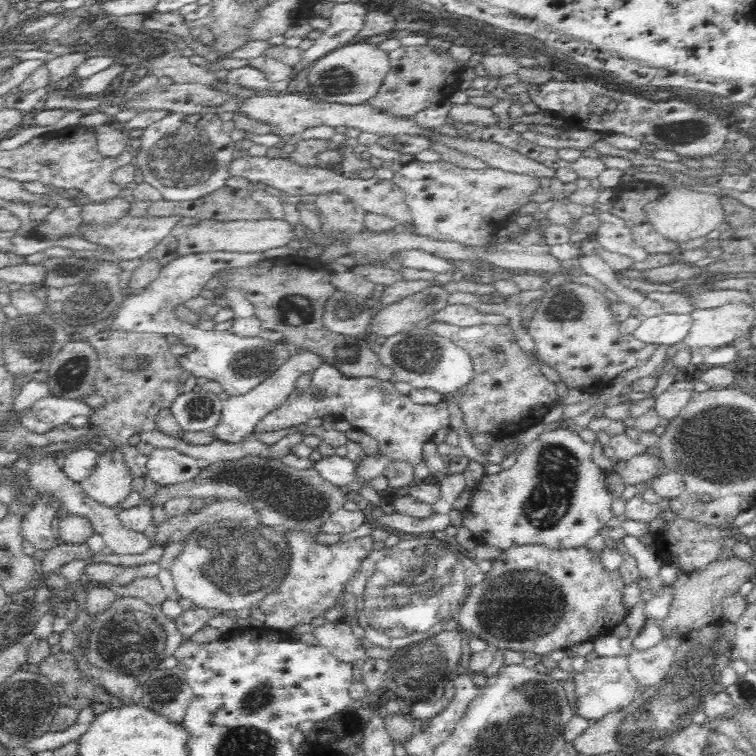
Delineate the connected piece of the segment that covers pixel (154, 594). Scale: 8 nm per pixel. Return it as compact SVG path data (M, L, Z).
M137 576L128 584L120 584L114 580L112 583L101 584L103 588L112 591L117 599L138 598L145 600L150 606L159 605L164 599L164 586L156 576Z

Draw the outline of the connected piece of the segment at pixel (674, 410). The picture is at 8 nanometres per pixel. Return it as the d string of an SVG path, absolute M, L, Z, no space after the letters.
M675 381L655 398L655 409L660 418L672 420L692 400L695 393L692 382Z

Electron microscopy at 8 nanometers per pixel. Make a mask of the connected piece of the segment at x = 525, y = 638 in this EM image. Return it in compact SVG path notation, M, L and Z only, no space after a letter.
M546 545L504 549L492 562L492 570L485 575L485 580L473 586L463 597L454 616L463 630L482 638L494 649L532 652L537 657L548 657L554 651L592 641L612 632L627 614L621 603L624 588L622 578L618 571L604 570L599 558L600 554L592 552L586 545L564 550L551 549Z

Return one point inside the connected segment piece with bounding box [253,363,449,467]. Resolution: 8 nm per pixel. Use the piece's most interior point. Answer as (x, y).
(401, 427)

